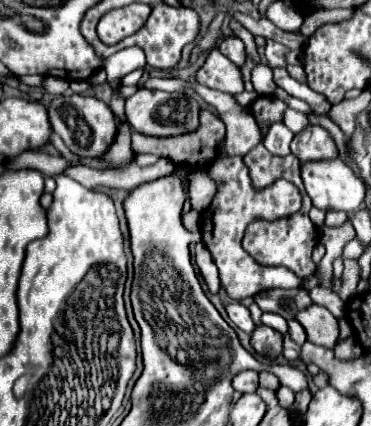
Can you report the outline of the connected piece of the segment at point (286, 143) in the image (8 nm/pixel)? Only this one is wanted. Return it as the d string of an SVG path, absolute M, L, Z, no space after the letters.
M276 122L276 124L270 124L268 128L268 134L264 138L264 146L276 154L276 156L286 156L290 154L290 142L292 142L292 130L284 124L284 122Z

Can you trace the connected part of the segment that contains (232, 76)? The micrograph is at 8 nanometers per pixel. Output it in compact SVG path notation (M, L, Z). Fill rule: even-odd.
M214 48L208 54L204 66L196 72L196 82L204 84L212 90L220 90L220 92L228 92L228 94L244 92L244 80L242 80L240 68L236 64L232 64L232 60L222 56L222 52L218 48Z

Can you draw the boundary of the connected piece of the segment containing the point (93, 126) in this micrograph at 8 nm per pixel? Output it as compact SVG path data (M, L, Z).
M62 94L56 96L48 104L48 120L52 130L64 140L64 144L80 156L88 158L98 158L102 156L108 146L114 140L116 134L116 122L114 122L114 112L108 108L106 102L94 98L94 96L84 96L84 94Z

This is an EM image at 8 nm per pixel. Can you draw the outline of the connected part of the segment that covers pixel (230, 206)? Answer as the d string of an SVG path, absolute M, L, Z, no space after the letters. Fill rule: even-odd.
M228 156L228 158L217 158L208 169L209 176L217 185L216 194L210 208L202 214L202 242L210 250L214 264L220 272L220 284L228 292L232 300L244 300L252 298L254 294L270 288L298 288L300 278L294 276L284 266L260 266L256 260L242 248L242 236L246 226L256 218L268 218L276 220L282 216L290 216L300 210L302 198L294 184L286 180L276 180L266 190L256 192L250 184L248 168L242 162L240 156Z

